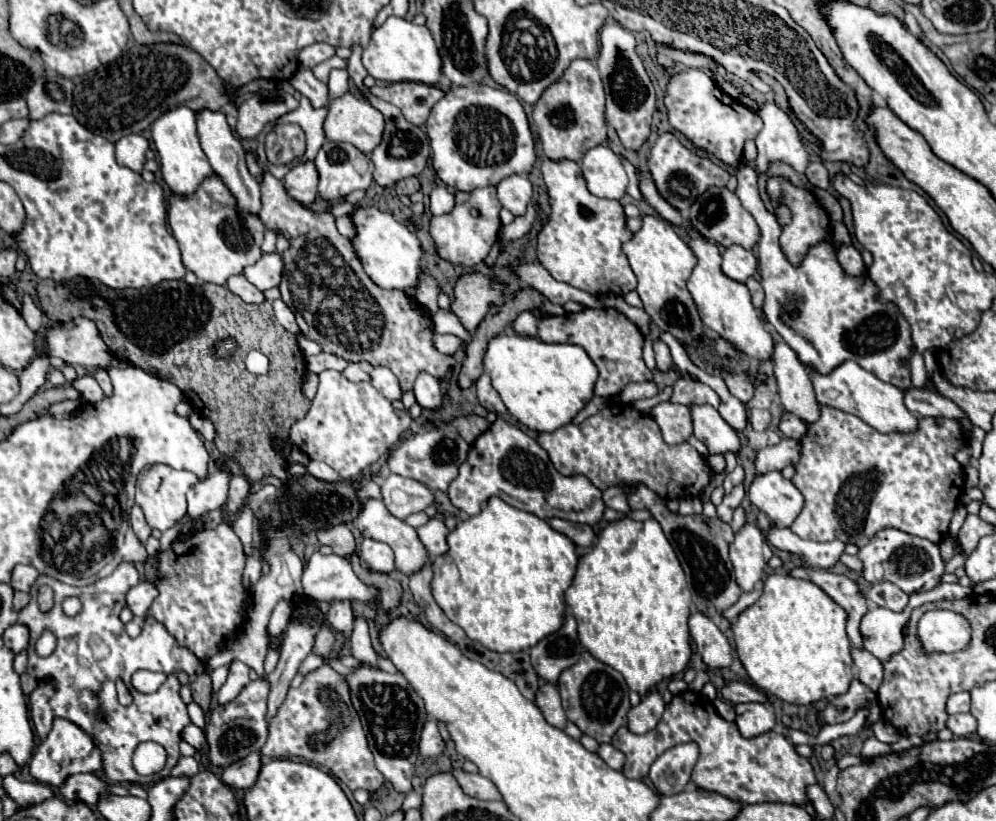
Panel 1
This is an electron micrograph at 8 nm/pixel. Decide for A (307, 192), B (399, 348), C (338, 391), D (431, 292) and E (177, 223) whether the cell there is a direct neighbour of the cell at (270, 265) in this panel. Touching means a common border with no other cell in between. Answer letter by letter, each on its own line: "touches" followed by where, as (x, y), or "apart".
A: apart
B: touches (283, 269)
C: apart
D: apart
E: touches (252, 264)

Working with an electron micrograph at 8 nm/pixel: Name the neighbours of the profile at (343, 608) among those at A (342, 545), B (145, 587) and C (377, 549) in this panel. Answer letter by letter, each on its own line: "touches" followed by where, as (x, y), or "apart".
A: apart
B: apart
C: apart

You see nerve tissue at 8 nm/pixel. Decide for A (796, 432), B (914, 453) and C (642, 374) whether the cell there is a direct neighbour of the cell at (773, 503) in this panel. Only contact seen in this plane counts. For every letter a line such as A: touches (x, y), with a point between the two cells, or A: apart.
A: apart
B: touches (803, 503)
C: apart

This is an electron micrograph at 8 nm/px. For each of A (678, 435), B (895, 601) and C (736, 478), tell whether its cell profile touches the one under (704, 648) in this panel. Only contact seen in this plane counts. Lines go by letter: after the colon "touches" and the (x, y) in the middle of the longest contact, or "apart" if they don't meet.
A: apart
B: apart
C: apart

